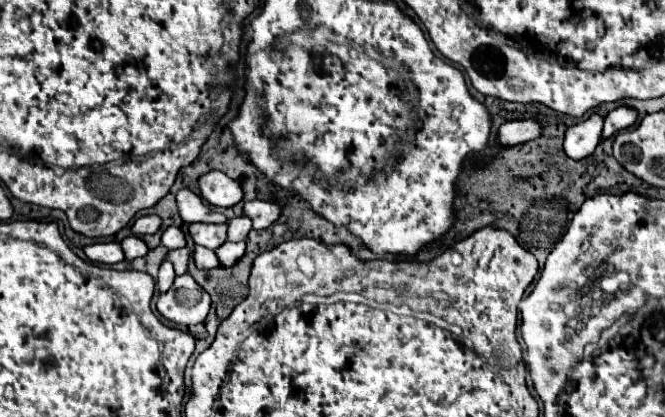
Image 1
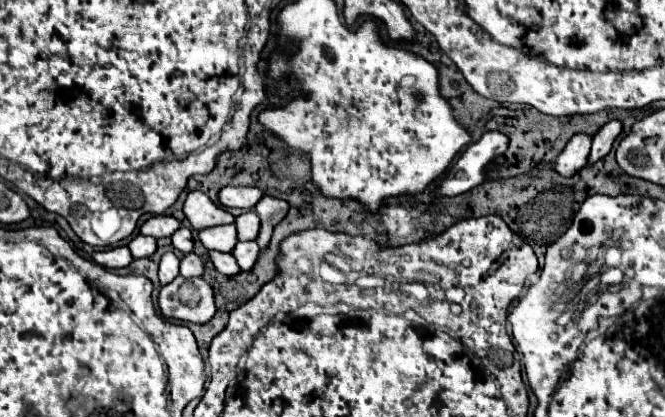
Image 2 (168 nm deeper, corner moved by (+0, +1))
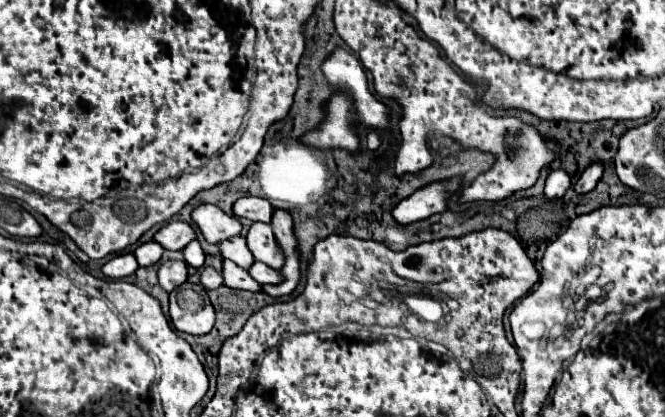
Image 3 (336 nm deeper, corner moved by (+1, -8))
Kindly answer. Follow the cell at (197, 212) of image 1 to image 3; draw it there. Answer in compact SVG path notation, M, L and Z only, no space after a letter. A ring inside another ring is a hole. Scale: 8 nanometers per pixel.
M198 205L192 211L192 221L198 225L208 243L220 243L242 231L242 225L236 217L226 215L220 207L214 205Z

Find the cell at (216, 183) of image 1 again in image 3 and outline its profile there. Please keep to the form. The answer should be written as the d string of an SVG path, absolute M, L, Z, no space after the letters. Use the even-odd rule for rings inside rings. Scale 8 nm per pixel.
M242 197L232 205L232 211L236 217L246 217L250 221L268 223L274 207L262 197Z

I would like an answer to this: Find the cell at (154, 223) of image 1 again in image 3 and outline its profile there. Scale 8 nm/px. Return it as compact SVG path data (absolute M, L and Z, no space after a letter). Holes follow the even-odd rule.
M172 221L154 235L154 241L168 251L182 251L192 239L196 239L196 235L192 227L184 221Z

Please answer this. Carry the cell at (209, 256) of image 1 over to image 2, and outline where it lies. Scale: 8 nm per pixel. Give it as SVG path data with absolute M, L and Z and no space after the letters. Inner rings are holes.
M209 252L209 258L211 258L211 262L215 264L215 268L221 272L221 274L225 274L225 276L235 276L235 274L239 274L241 272L241 268L239 268L239 264L235 262L235 256L233 254L225 254L225 252Z

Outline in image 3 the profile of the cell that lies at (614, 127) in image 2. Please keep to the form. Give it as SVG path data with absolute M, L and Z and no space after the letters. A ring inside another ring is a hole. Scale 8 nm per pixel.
M602 161L590 163L590 165L584 169L584 173L580 175L578 183L574 185L576 193L588 193L588 191L592 191L592 189L596 187L598 179L602 177L602 171L604 171L604 163L602 163Z

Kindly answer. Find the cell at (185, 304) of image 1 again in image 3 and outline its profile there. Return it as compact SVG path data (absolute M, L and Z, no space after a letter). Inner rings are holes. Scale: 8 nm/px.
M184 283L170 297L170 317L178 331L206 335L214 325L214 307L202 285Z

